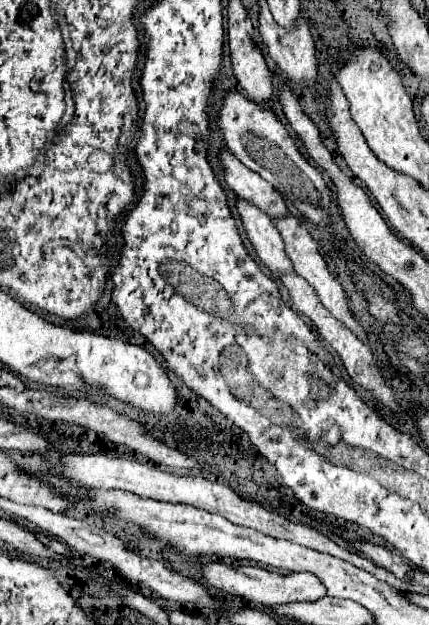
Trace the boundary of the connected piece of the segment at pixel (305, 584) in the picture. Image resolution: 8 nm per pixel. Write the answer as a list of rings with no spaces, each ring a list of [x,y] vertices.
[[[223,562],[205,564],[201,566],[201,572],[209,588],[215,588],[219,592],[233,594],[233,596],[243,596],[247,602],[263,604],[263,606],[277,606],[277,604],[289,604],[289,602],[315,602],[327,596],[327,590],[321,584],[321,580],[315,574],[307,574],[307,572],[283,576],[279,572],[271,572],[257,566],[227,566]]]

